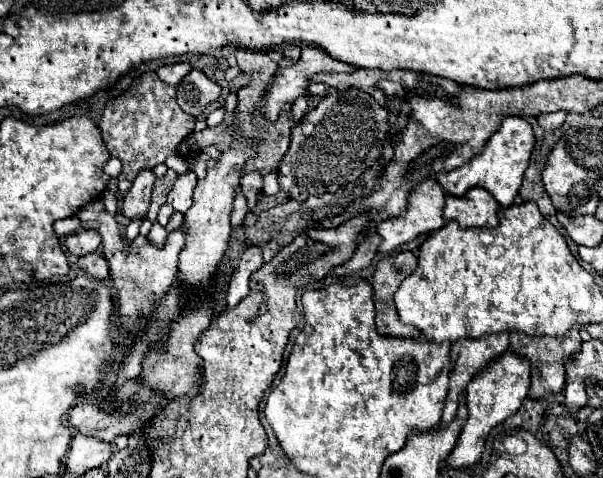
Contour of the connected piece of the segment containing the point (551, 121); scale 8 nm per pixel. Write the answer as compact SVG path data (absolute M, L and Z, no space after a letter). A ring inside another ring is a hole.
M556 112L556 114L540 114L538 116L538 124L544 128L544 130L556 130L562 126L566 114L564 112Z

